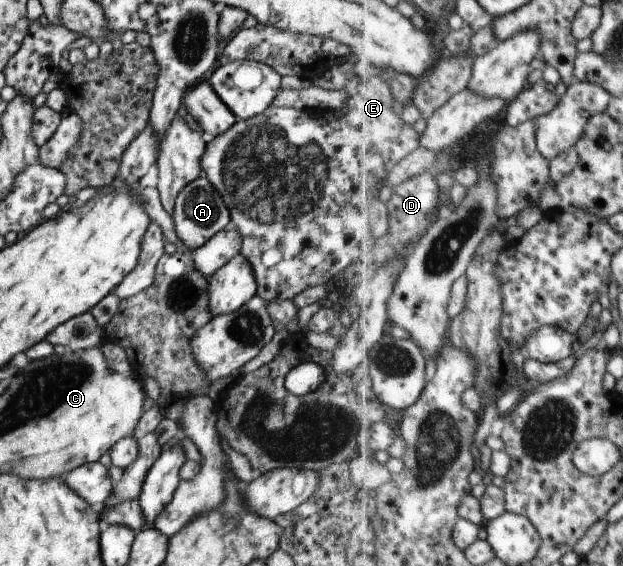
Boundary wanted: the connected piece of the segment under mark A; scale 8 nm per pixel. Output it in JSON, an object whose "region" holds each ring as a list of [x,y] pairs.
{"region":[[[203,175],[189,182],[178,193],[172,218],[175,232],[187,250],[202,247],[219,231],[231,226],[230,213],[225,201],[221,199],[221,194],[215,191],[215,186],[211,185]]]}

